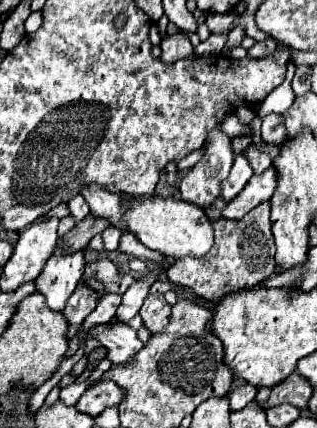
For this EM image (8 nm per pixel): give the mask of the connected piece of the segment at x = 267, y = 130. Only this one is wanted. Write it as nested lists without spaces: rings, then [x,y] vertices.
[[[281,114],[265,116],[263,126],[261,126],[261,136],[269,144],[283,144],[287,140],[287,130],[285,130],[285,124],[283,124],[283,116]]]

